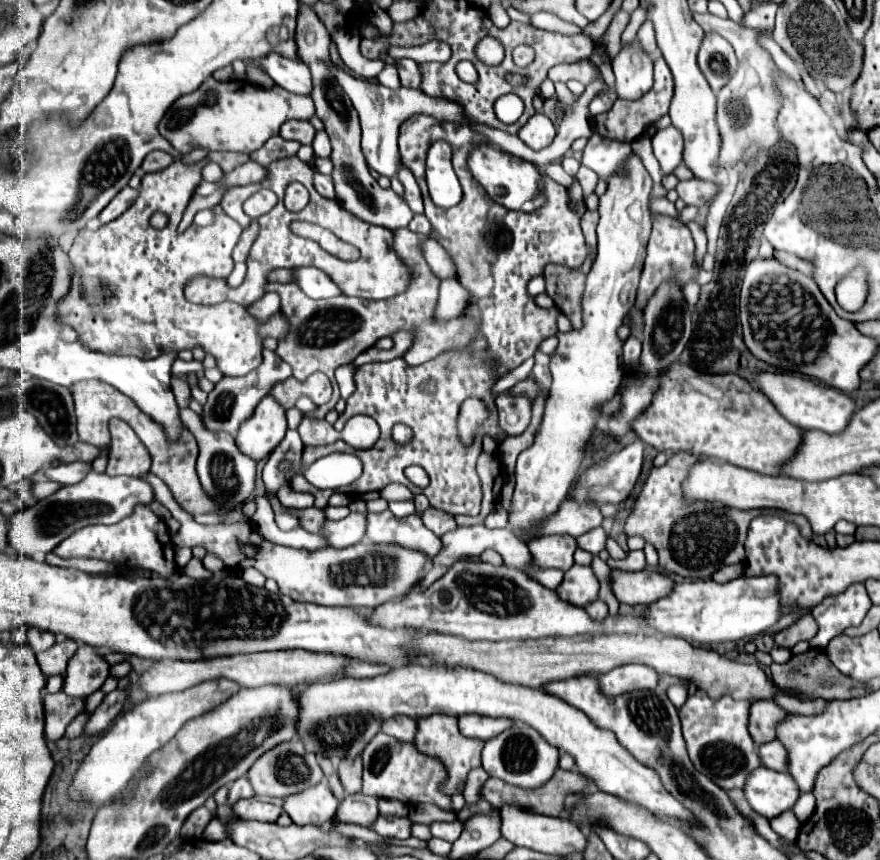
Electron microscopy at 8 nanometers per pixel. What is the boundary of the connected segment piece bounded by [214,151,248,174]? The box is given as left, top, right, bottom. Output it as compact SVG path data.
M216 152L217 155L214 155L214 158L218 160L221 169L224 170L224 174L228 174L228 172L232 172L238 164L244 164L244 162L248 162L248 156L246 154L240 154L240 152L226 152L226 160L223 160L224 153L223 152Z

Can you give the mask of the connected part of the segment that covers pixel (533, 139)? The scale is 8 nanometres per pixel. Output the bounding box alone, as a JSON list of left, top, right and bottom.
[518,114,556,150]

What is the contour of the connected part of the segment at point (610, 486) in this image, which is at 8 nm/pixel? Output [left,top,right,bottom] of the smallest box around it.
[578,436,644,504]

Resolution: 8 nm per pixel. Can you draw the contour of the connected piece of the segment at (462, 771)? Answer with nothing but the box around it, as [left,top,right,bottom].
[414,716,482,796]

